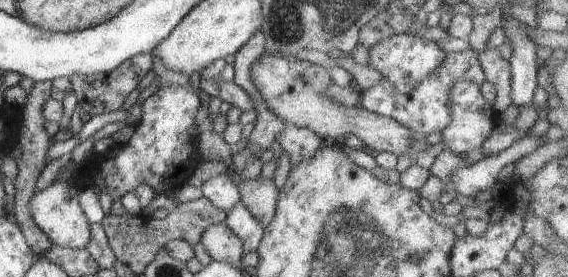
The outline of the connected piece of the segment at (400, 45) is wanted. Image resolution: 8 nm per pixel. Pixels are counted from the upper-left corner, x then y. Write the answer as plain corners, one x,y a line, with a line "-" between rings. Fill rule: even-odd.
412,33
386,38
369,51
371,66
380,71
401,94
409,94
426,76
432,74
444,61
446,54
435,41
415,37

